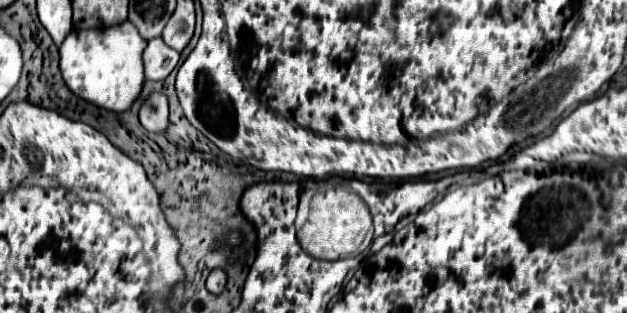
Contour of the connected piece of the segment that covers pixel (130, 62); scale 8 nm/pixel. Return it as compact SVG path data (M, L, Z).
M122 22L108 28L72 30L60 44L60 72L66 86L80 98L112 110L124 112L138 98L144 82L142 52L146 40L138 34L132 22Z

